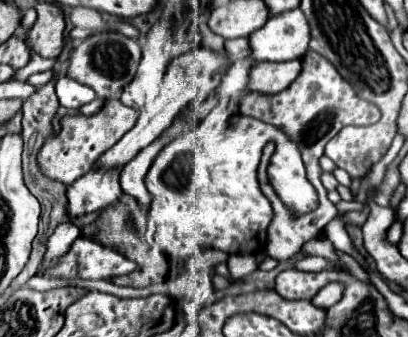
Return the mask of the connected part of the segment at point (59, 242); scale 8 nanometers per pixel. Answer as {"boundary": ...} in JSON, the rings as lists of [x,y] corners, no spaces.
{"boundary":[[[68,222],[60,223],[60,226],[48,238],[48,250],[46,250],[44,262],[50,262],[52,258],[62,256],[79,235],[80,230],[74,224],[68,224]]]}

